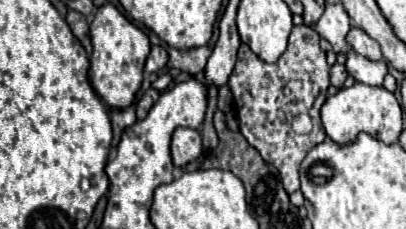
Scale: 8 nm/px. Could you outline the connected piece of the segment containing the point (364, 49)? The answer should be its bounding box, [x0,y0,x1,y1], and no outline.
[348,26,382,60]

